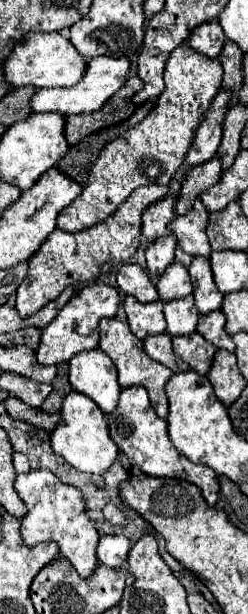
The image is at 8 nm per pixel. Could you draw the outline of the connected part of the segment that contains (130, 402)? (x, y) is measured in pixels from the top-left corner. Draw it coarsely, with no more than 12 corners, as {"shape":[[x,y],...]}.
{"shape":[[144,387],[122,389],[106,415],[134,467],[220,493],[216,473],[176,451]]}

